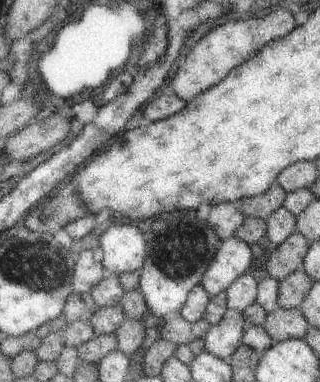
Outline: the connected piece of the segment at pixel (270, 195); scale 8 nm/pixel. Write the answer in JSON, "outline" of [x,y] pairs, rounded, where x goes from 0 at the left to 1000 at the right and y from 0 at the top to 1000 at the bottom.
{"outline":[[[850,482],[816,508],[753,521],[741,545],[763,568],[831,573],[853,552],[881,539],[894,503],[866,482]]]}

